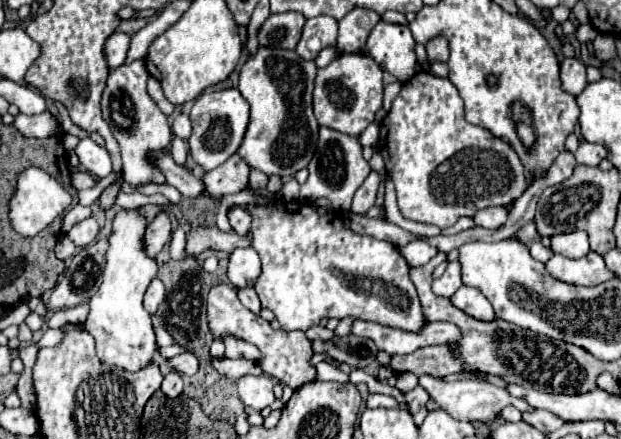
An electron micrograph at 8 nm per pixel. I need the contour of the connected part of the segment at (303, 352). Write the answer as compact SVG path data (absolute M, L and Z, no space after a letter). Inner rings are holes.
M217 285L209 291L207 321L209 321L209 331L213 339L223 341L227 335L231 335L231 337L257 345L263 353L263 361L261 361L263 373L267 373L269 377L275 377L279 383L285 383L291 389L299 389L303 383L309 383L315 379L315 367L309 365L309 359L313 353L311 353L311 343L307 335L303 331L293 331L293 333L287 333L283 329L275 331L265 319L247 311L247 307L239 303L239 297L233 287Z

